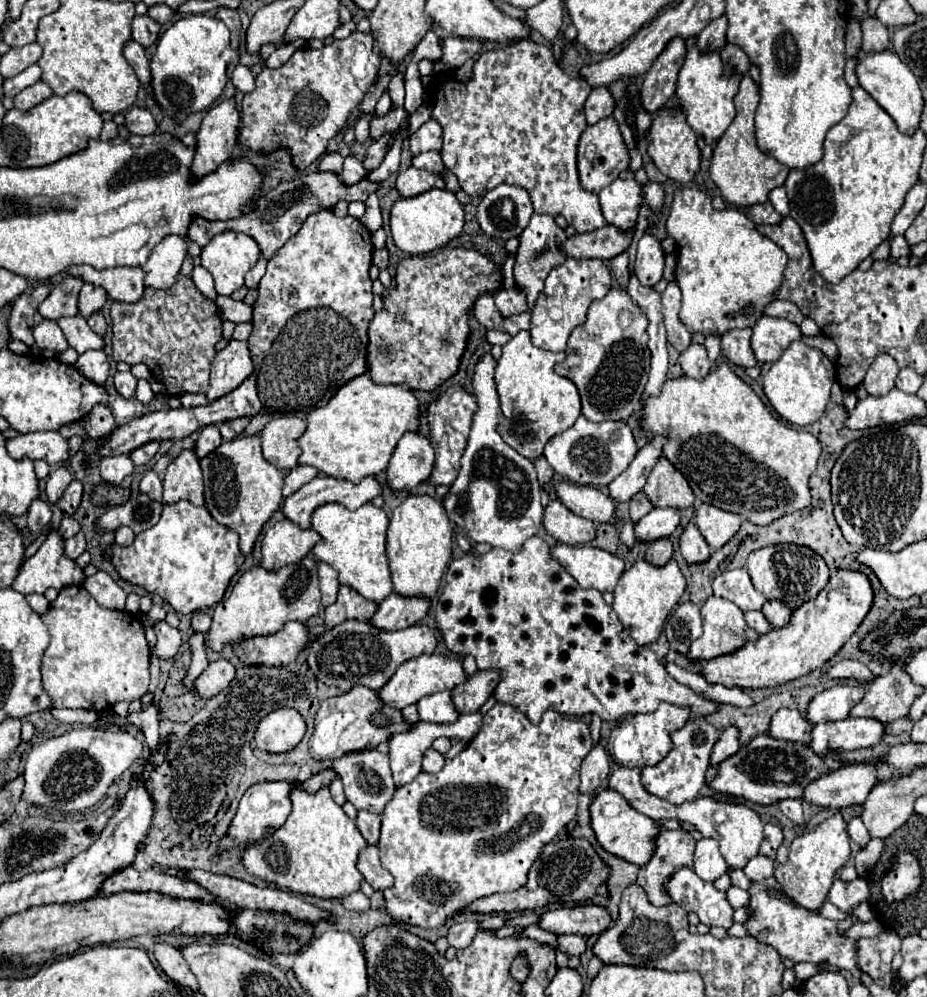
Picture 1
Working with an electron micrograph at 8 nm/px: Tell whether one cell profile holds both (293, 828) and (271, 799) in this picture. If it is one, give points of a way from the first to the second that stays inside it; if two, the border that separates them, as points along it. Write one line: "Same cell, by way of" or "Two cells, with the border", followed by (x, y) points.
Two cells, with the border (241, 852), (251, 842), (261, 841), (275, 830), (278, 830), (278, 827), (281, 827), (286, 822), (292, 810), (289, 794), (296, 784)

